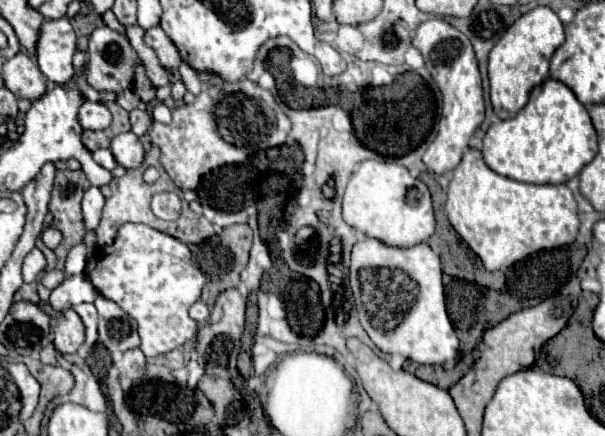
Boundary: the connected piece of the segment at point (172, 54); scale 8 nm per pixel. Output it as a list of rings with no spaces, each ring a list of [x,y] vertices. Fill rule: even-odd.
[[[153,27],[151,29],[151,37],[155,37],[155,35],[159,35],[161,37],[161,65],[165,67],[165,69],[169,69],[169,67],[179,67],[179,63],[181,63],[181,57],[179,57],[179,51],[177,51],[177,47],[173,45],[173,41],[161,31],[161,27]]]

